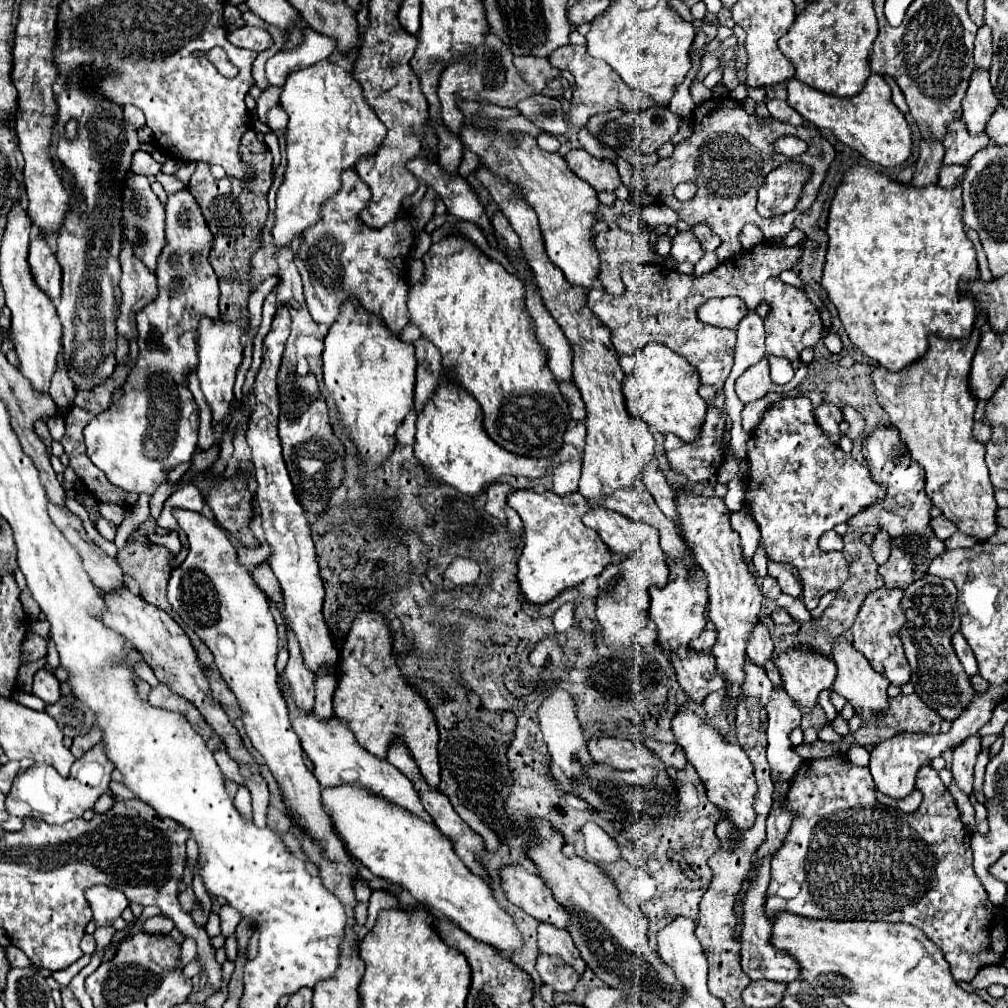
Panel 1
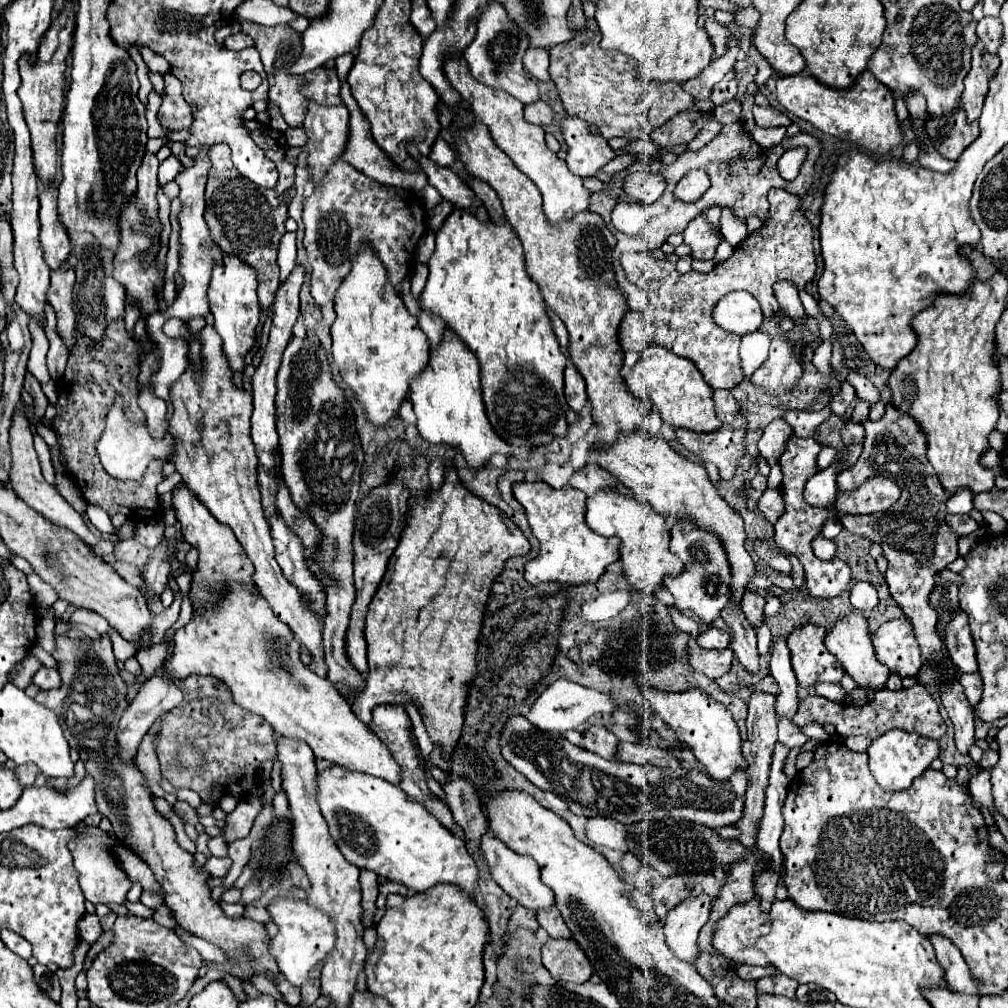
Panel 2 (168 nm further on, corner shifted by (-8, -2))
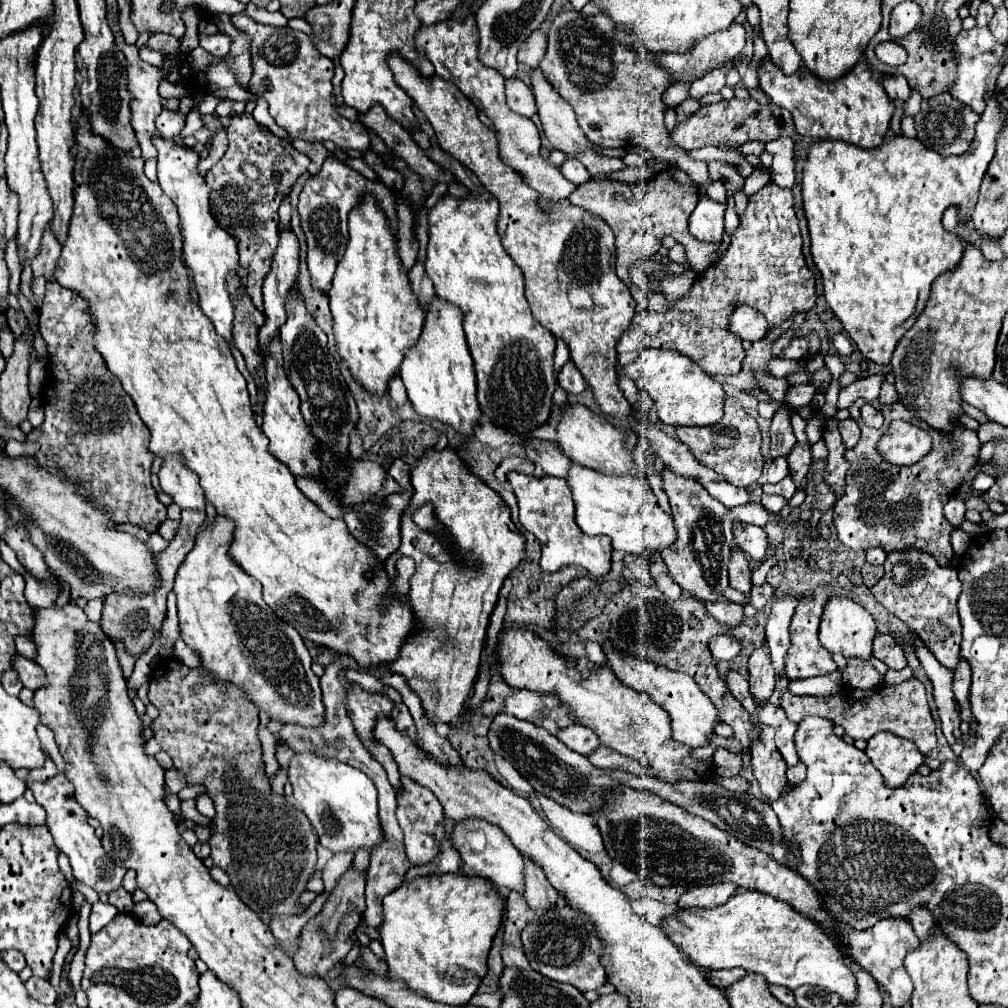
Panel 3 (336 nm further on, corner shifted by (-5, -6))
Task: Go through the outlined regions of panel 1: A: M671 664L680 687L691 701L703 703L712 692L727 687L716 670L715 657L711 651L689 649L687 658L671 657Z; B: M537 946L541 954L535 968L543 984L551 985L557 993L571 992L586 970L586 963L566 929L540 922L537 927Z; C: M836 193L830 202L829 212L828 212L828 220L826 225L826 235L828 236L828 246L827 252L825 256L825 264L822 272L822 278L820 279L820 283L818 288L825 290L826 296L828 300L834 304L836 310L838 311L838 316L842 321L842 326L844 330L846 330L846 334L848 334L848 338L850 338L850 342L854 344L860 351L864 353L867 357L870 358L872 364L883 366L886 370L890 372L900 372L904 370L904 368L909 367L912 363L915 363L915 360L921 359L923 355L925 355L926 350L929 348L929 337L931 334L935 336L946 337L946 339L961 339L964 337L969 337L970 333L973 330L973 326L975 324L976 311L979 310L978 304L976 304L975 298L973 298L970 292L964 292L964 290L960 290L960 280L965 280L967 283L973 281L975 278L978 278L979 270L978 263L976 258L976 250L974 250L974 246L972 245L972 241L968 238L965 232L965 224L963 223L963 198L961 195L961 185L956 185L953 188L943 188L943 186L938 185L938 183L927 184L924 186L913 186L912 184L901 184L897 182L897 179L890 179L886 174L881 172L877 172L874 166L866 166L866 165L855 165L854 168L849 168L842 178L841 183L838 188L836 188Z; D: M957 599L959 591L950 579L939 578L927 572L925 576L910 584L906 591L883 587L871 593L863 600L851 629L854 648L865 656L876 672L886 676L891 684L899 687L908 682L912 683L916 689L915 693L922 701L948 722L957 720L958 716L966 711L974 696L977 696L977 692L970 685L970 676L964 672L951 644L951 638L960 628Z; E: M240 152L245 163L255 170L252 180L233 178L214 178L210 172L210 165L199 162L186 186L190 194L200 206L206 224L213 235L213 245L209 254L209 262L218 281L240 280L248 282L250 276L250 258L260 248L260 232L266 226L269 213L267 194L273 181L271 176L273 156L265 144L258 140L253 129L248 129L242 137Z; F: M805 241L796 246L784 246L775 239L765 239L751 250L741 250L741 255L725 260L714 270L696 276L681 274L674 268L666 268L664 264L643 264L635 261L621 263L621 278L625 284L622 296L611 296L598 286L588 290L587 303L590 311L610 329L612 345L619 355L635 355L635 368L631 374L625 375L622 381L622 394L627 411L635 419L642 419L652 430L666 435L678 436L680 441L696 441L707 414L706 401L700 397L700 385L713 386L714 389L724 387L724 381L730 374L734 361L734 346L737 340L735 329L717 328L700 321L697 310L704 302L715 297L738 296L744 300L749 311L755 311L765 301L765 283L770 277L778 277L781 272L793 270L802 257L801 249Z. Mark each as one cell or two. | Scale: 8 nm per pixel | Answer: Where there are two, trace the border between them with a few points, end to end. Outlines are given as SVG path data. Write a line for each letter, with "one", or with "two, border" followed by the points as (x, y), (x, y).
A: one
B: two, border (541, 954), (560, 956), (580, 975)
C: one
D: two, border (903, 591), (899, 605), (906, 620), (899, 629), (899, 638), (910, 667), (909, 681)
E: one
F: two, border (635, 355), (649, 341), (658, 341), (681, 355), (695, 369), (701, 384)

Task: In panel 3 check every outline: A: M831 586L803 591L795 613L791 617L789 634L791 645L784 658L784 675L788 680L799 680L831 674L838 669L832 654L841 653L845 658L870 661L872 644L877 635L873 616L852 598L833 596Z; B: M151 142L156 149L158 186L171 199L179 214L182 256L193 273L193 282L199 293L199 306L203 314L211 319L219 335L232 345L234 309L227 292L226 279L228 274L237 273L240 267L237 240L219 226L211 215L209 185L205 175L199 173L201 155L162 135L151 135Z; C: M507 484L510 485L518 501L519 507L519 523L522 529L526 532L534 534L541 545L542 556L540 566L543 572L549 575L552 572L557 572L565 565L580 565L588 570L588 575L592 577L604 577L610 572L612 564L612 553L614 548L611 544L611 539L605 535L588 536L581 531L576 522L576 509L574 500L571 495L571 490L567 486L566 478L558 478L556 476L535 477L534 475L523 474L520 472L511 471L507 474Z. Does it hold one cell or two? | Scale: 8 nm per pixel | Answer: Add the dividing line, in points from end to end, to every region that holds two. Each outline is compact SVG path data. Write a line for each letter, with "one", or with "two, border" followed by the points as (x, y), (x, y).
A: two, border (831, 594), (822, 608), (818, 629), (818, 640), (831, 654)
B: one
C: one

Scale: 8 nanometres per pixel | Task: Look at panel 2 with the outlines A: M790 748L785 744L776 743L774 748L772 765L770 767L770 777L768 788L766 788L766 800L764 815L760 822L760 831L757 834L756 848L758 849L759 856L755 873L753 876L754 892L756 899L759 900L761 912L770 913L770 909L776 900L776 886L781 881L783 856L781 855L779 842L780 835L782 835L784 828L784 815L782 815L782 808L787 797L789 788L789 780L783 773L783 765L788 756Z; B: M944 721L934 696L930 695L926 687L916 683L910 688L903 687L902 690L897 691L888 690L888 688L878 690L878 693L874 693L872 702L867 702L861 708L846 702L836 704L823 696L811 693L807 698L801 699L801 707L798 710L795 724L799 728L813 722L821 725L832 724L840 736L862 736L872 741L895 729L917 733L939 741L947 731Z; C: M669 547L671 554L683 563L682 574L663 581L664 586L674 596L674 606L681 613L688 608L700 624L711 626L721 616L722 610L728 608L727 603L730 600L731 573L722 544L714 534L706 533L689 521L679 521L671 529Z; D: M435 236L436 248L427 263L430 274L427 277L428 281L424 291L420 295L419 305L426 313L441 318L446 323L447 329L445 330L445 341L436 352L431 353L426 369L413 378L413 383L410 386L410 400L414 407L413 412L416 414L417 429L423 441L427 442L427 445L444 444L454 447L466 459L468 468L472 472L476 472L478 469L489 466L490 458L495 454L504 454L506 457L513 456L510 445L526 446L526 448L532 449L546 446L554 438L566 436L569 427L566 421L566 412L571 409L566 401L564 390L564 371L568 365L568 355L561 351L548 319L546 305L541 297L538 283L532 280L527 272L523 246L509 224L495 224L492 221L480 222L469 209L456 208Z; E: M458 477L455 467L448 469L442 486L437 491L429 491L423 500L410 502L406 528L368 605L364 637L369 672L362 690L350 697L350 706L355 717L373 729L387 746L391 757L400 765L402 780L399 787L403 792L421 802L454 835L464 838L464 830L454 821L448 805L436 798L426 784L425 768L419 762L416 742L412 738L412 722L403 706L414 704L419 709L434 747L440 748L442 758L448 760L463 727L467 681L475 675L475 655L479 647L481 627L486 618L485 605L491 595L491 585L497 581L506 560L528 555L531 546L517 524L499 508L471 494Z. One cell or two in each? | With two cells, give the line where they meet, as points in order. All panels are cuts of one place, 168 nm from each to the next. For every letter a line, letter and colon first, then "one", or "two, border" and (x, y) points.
A: one
B: one
C: one
D: two, border (447, 329), (477, 360), (487, 420), (494, 431), (509, 445)
E: two, border (402, 706), (379, 704), (372, 711), (372, 723), (369, 725)

